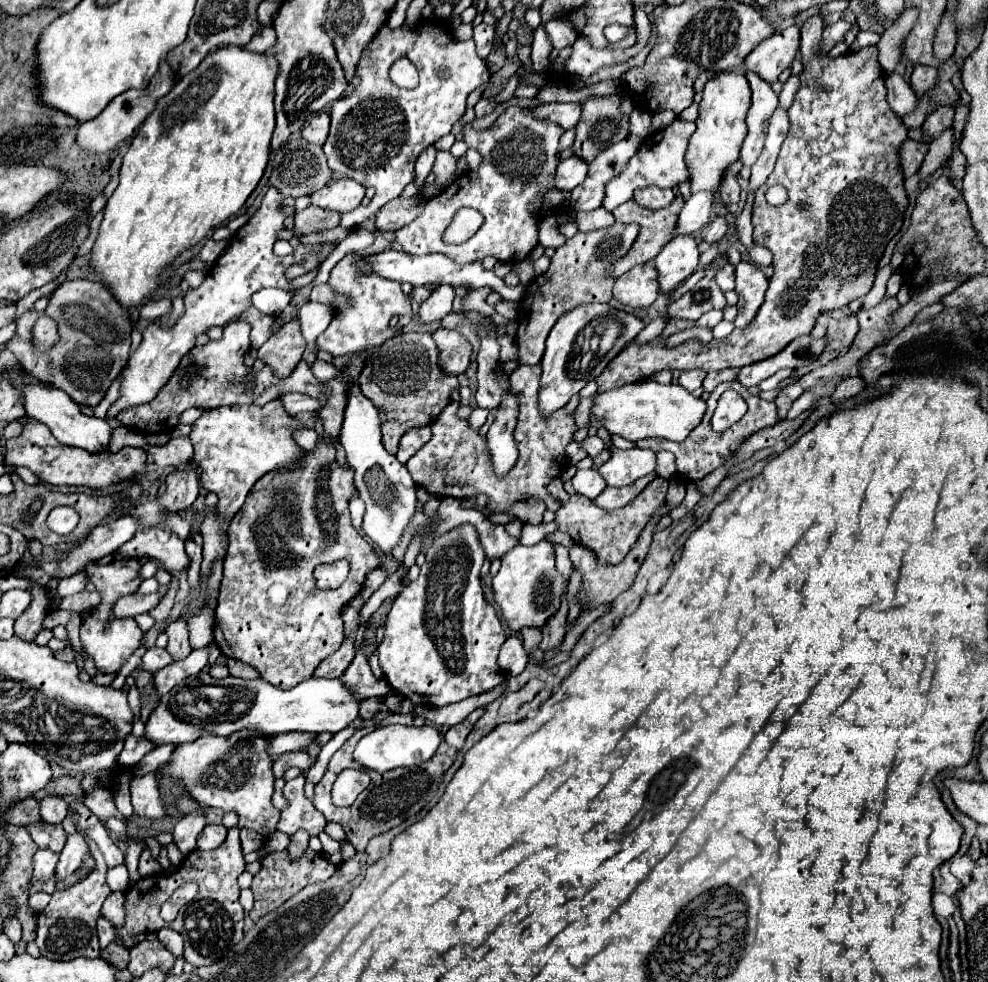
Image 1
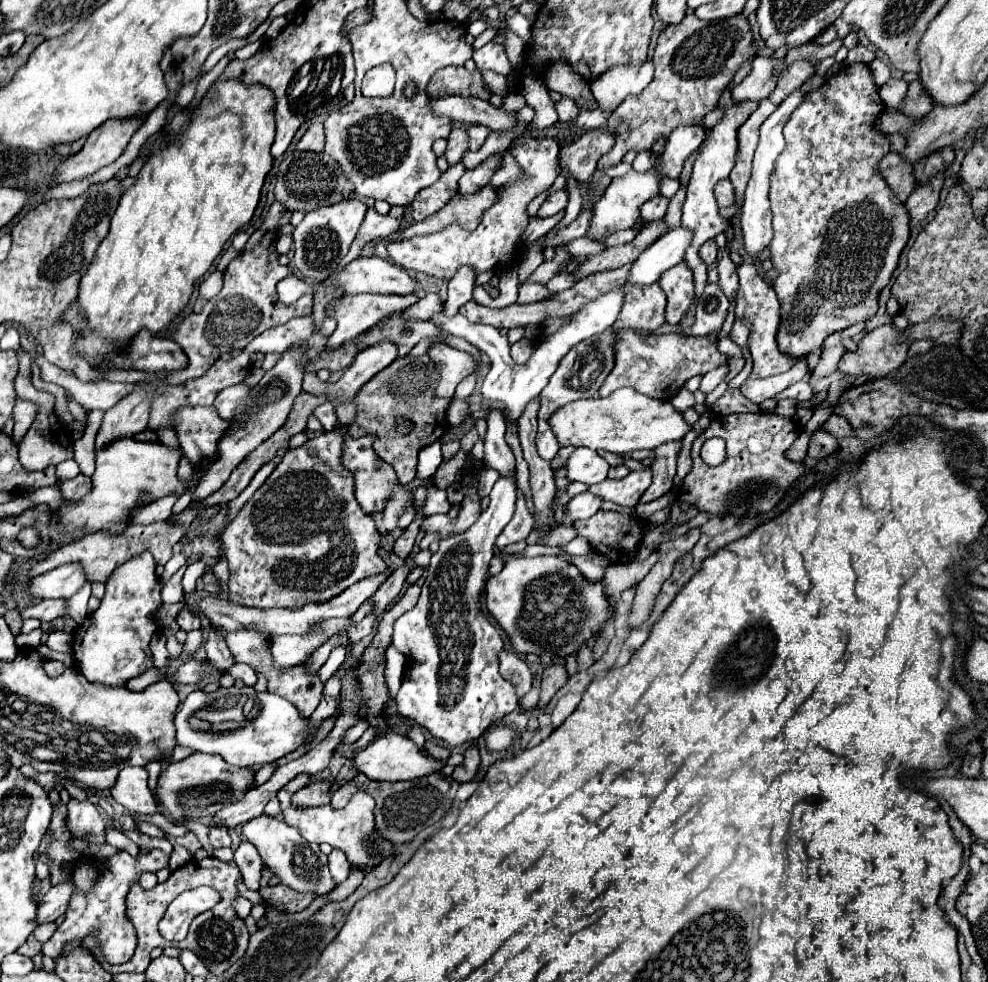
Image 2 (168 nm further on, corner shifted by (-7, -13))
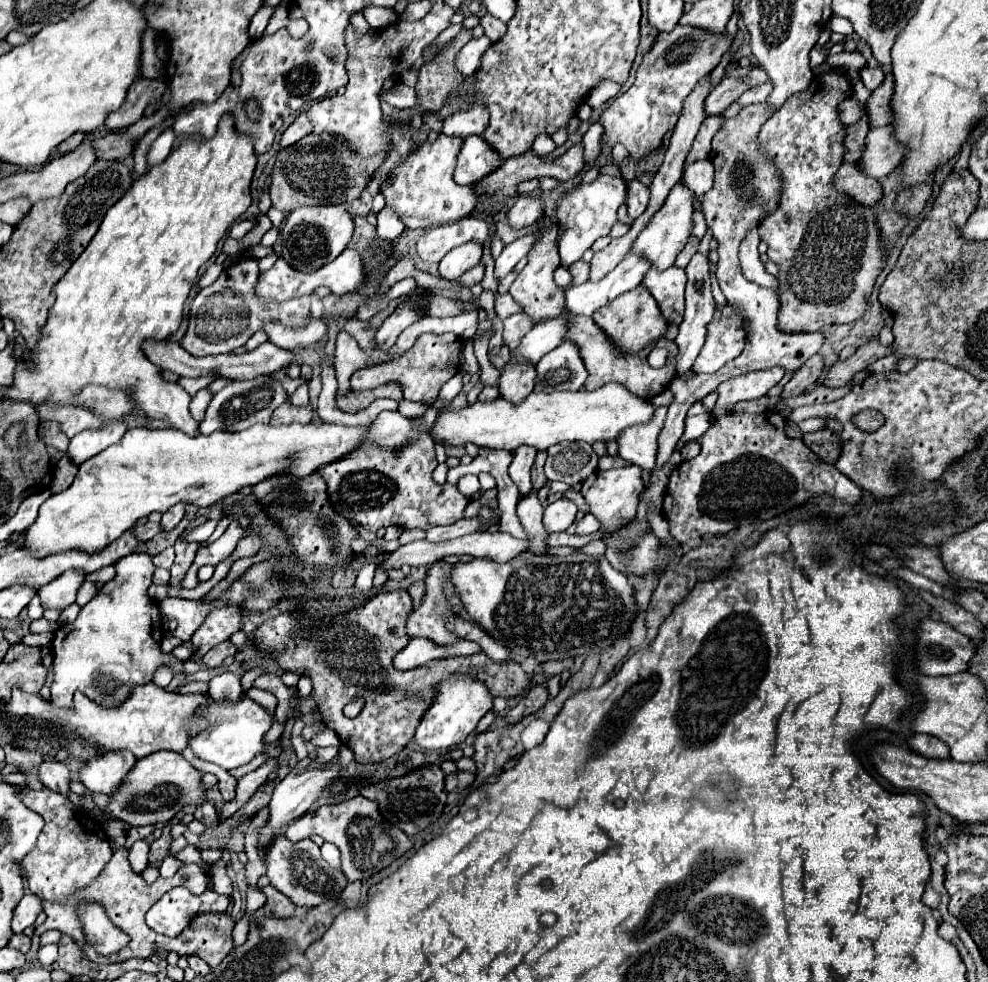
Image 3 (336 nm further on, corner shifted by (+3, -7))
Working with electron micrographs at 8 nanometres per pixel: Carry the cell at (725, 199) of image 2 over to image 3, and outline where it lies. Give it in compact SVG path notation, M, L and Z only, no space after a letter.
M708 159L704 161L696 161L696 163L690 163L684 171L684 181L686 185L698 195L706 195L706 191L710 191L712 183L714 183L714 167Z

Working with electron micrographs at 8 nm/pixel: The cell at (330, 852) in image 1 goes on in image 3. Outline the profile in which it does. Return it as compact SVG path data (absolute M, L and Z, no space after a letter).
M324 843L320 849L322 849L322 857L324 857L324 861L328 861L330 867L340 869L340 851L338 851L332 843Z

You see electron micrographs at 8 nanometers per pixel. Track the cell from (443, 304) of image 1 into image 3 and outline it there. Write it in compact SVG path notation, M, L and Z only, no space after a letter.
M476 241L456 247L440 261L440 267L438 267L440 277L448 279L448 281L460 279L464 275L464 271L468 271L470 267L480 263L480 257L482 257L482 245Z

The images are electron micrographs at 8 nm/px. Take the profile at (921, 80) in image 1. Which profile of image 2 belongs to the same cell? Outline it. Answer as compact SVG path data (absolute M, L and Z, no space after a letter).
M912 81L908 85L908 91L906 91L906 99L898 107L898 111L904 113L904 115L908 115L908 117L912 117L912 119L920 119L920 117L928 115L932 111L932 107L934 107L932 99L926 97L922 85L918 81Z

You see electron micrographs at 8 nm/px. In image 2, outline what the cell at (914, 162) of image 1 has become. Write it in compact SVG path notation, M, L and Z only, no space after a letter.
M886 153L878 161L878 173L884 177L892 193L904 203L908 195L914 191L916 181L912 181L912 167L904 165L902 157L898 153Z

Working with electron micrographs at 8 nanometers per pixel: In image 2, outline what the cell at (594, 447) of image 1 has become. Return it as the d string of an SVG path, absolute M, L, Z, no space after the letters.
M578 447L566 461L566 477L570 481L580 481L586 485L594 485L606 479L610 465L596 451L588 447Z

